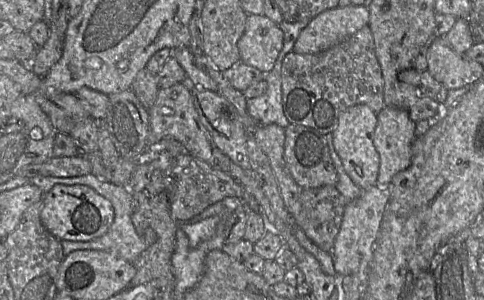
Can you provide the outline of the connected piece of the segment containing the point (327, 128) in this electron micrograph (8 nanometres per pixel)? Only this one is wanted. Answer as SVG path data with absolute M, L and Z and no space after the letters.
M368 26L320 53L287 53L281 64L281 82L282 106L287 120L323 134L333 133L340 115L351 106L365 104L376 113L386 107L384 79Z

